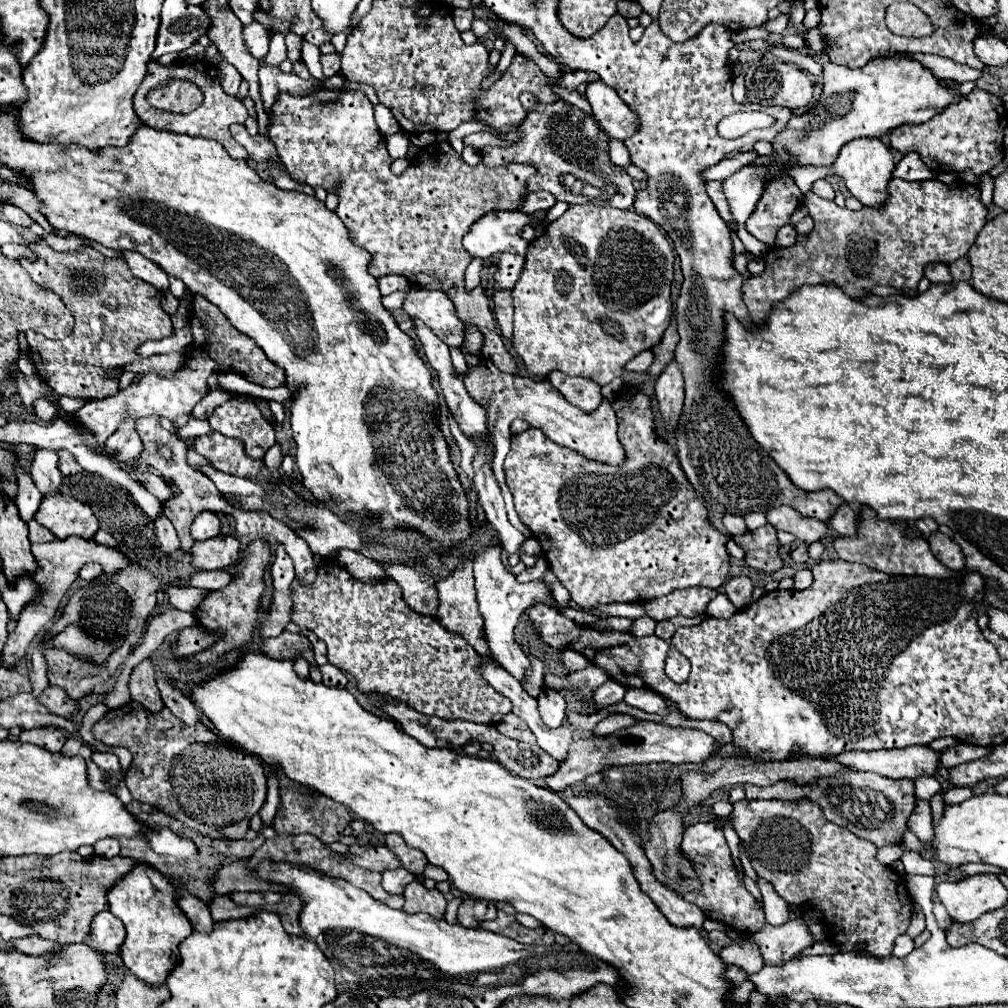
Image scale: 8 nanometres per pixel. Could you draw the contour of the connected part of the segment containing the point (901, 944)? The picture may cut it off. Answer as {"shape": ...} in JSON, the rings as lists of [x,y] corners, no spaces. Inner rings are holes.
{"shape":[[[903,933],[903,937],[897,937],[895,939],[895,949],[893,949],[893,955],[895,957],[905,957],[907,953],[911,953],[913,951],[913,939],[907,935],[907,933]]]}

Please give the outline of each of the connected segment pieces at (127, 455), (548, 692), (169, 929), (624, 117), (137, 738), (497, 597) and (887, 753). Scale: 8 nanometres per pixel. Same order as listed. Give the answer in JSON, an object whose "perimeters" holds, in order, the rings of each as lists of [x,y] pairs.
{"perimeters":[[[[135,421],[123,423],[107,441],[105,441],[107,457],[115,463],[131,463],[139,451],[143,449],[143,443],[135,431]]],[[[543,689],[537,701],[543,723],[547,727],[561,727],[565,721],[565,699],[555,689]]],[[[139,863],[135,869],[131,869],[131,873],[127,873],[127,877],[123,877],[123,881],[119,881],[119,885],[111,887],[111,893],[107,897],[109,897],[109,911],[115,917],[119,917],[123,921],[125,929],[127,929],[125,943],[121,945],[121,959],[123,959],[125,967],[133,975],[137,975],[139,979],[143,979],[149,985],[163,985],[165,979],[167,979],[167,975],[171,973],[171,969],[179,961],[177,945],[185,937],[189,937],[193,933],[193,927],[187,921],[187,915],[177,907],[177,897],[175,897],[173,885],[155,867]]],[[[603,81],[587,83],[585,99],[591,103],[597,123],[611,137],[625,141],[639,127],[637,115],[625,105],[625,101]]],[[[135,705],[129,713],[117,713],[117,709],[107,711],[107,715],[99,719],[91,731],[105,747],[127,747],[131,751],[133,765],[125,781],[135,799],[161,809],[177,821],[183,821],[187,827],[197,829],[201,835],[211,839],[245,839],[251,817],[259,813],[265,803],[267,779],[263,765],[253,757],[243,757],[243,761],[239,761],[239,755],[231,747],[215,747],[215,735],[203,723],[189,729],[169,711],[161,711],[157,715],[149,713],[143,705]]],[[[489,543],[477,557],[475,557],[475,589],[477,589],[477,601],[479,611],[485,617],[485,639],[489,643],[489,649],[493,657],[517,679],[523,681],[523,673],[529,665],[529,659],[525,657],[523,649],[513,639],[513,629],[519,621],[519,617],[525,613],[527,607],[537,605],[539,601],[551,601],[551,591],[543,581],[529,581],[519,583],[515,575],[511,575],[503,563],[501,563],[501,547],[495,543]]],[[[903,747],[881,751],[843,751],[839,757],[823,757],[837,761],[855,771],[871,771],[891,779],[915,779],[933,775],[939,765],[939,751],[927,747]]]]}

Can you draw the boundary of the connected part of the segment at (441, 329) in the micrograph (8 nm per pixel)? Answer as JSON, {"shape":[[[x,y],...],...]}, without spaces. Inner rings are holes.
{"shape":[[[409,291],[403,301],[403,311],[415,319],[423,319],[427,327],[451,347],[461,347],[463,325],[455,315],[455,307],[441,291]]]}

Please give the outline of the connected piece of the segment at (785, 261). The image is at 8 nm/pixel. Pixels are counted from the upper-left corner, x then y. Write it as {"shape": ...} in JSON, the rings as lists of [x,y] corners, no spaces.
{"shape":[[[891,179],[889,195],[883,207],[851,211],[837,207],[835,201],[821,199],[811,191],[805,193],[803,203],[813,217],[813,229],[805,243],[795,243],[785,249],[771,249],[763,255],[767,267],[761,275],[743,281],[743,301],[755,325],[765,325],[773,305],[785,301],[791,291],[803,283],[833,283],[847,295],[865,297],[875,285],[891,285],[905,295],[917,293],[917,283],[929,263],[951,263],[967,255],[975,243],[987,209],[981,205],[979,187],[957,181],[945,185],[931,181],[903,181]]]}

